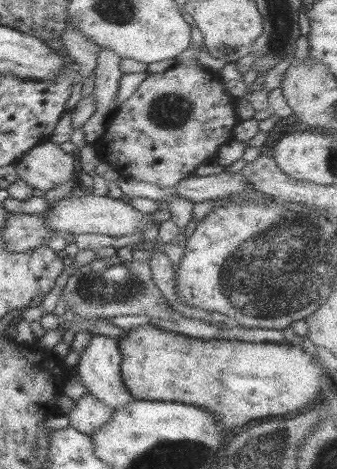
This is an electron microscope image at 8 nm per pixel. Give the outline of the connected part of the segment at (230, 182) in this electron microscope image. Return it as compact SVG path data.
M223 172L217 176L197 176L180 181L171 189L175 194L192 202L206 202L214 198L227 198L249 188L242 174Z

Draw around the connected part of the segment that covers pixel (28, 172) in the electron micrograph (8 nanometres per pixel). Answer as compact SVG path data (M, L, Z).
M48 140L33 146L14 164L18 178L32 188L52 190L74 176L76 160Z

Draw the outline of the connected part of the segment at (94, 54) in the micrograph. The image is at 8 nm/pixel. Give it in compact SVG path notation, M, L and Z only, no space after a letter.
M70 18L66 24L66 30L61 36L64 50L67 51L67 56L80 66L80 76L87 78L98 66L100 46L83 36L80 31L76 31L70 23Z

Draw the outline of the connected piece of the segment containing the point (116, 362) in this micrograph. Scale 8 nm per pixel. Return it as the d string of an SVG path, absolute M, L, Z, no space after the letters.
M92 335L87 342L86 348L81 352L76 373L88 388L90 394L99 401L105 402L114 410L124 406L133 399L133 396L123 385L122 375L123 356L118 340L111 339L105 335Z

